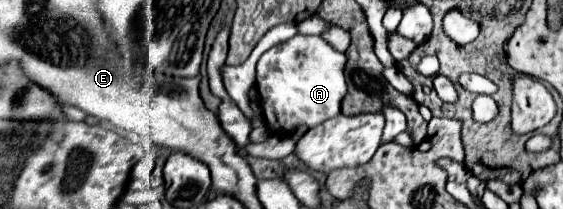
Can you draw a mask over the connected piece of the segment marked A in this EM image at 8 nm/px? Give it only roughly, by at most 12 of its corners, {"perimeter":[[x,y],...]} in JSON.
{"perimeter":[[293,36],[257,62],[271,132],[341,112],[345,54]]}

